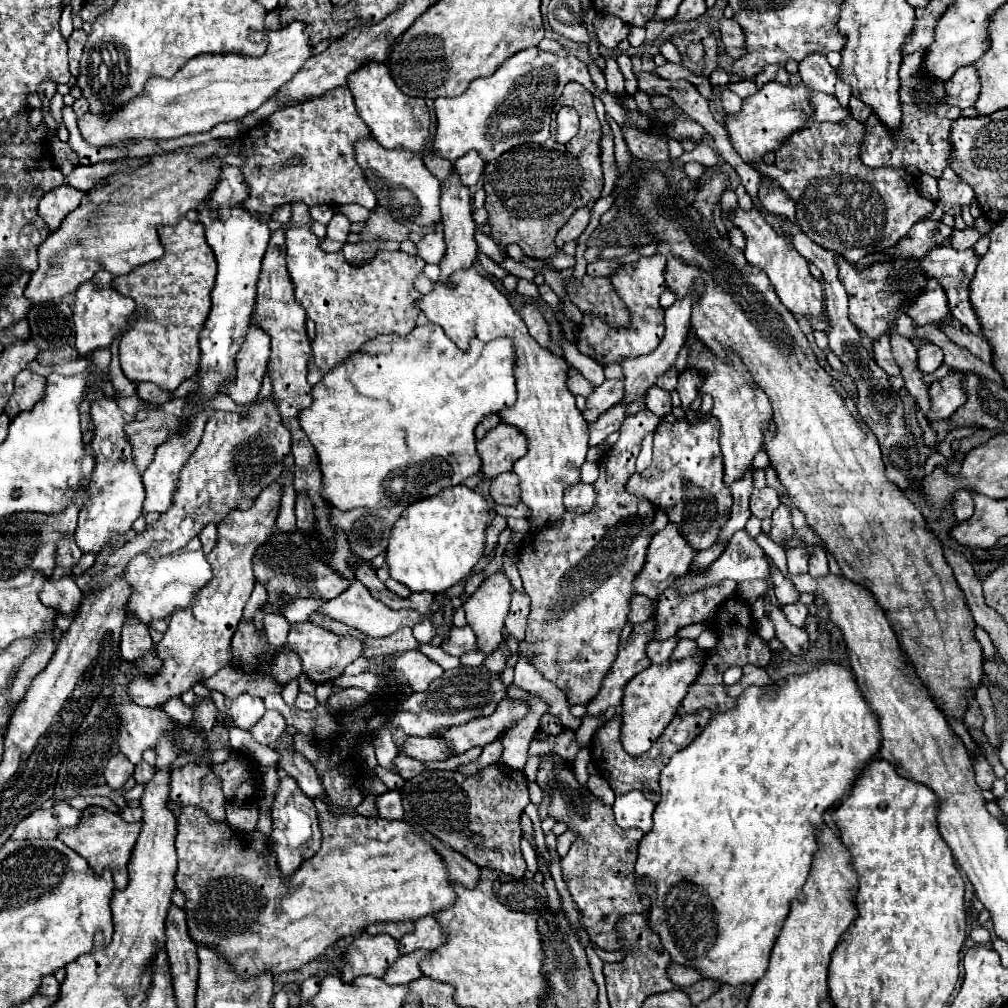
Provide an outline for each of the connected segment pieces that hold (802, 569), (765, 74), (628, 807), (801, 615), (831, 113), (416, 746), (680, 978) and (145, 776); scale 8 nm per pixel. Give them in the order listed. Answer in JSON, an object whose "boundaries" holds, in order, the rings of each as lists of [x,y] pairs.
{"boundaries":[[[[788,548],[786,558],[788,558],[788,572],[790,574],[806,574],[808,572],[810,550],[806,550],[806,548]]],[[[766,64],[754,82],[756,88],[762,88],[766,82],[788,82],[788,72],[778,64]]],[[[632,790],[624,796],[618,796],[612,810],[614,810],[616,824],[620,828],[624,828],[624,830],[640,828],[642,832],[650,832],[654,802],[646,800],[642,792]]],[[[802,594],[800,600],[798,600],[796,604],[792,604],[792,606],[784,606],[782,610],[786,612],[788,622],[794,624],[794,626],[803,628],[809,614],[807,608],[808,604],[812,604],[812,602],[814,602],[814,594]]],[[[814,92],[814,122],[840,122],[850,116],[848,108],[842,108],[836,96]]],[[[418,736],[406,738],[406,742],[402,746],[402,754],[410,756],[410,758],[418,758],[422,762],[450,758],[450,752],[444,742],[440,742],[438,738],[418,738]]],[[[670,964],[668,966],[668,978],[676,984],[676,986],[692,986],[694,982],[698,982],[702,976],[686,966],[678,966],[678,964]]],[[[140,762],[140,764],[136,764],[136,770],[134,770],[134,780],[138,782],[138,784],[146,784],[150,778],[154,776],[154,768],[148,764],[148,762]]]]}

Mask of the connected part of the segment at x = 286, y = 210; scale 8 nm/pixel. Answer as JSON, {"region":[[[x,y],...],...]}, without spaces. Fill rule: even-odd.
{"region":[[[284,204],[274,210],[274,212],[271,214],[271,219],[282,224],[287,224],[290,221],[291,215],[290,204]]]}

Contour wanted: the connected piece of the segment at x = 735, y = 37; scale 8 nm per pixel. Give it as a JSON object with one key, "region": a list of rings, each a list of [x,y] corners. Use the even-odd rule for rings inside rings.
{"region":[[[722,18],[718,22],[718,30],[720,30],[720,42],[722,42],[724,50],[732,58],[742,56],[742,52],[744,52],[744,32],[738,26],[738,22],[736,20],[728,20],[728,18]]]}

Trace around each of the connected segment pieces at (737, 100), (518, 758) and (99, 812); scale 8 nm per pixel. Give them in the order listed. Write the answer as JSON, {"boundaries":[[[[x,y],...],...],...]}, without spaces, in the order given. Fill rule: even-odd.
{"boundaries":[[[[729,91],[729,96],[721,98],[723,109],[728,114],[734,114],[740,110],[742,106],[742,98]]],[[[510,686],[508,698],[510,698],[510,702],[514,702],[514,698],[532,700],[530,714],[526,714],[526,718],[522,718],[522,722],[514,722],[514,726],[510,726],[510,730],[506,730],[506,736],[500,738],[504,744],[504,752],[502,752],[504,764],[508,764],[514,770],[522,770],[528,760],[528,746],[532,742],[532,736],[534,736],[534,732],[538,732],[538,720],[542,714],[548,712],[548,702],[518,686]]],[[[90,806],[82,812],[82,822],[74,828],[66,828],[58,832],[58,838],[72,848],[74,852],[78,852],[82,858],[86,858],[88,866],[92,866],[92,870],[96,874],[102,874],[102,870],[110,870],[112,878],[114,878],[114,888],[116,890],[124,890],[128,886],[128,860],[132,854],[132,848],[136,844],[136,838],[142,830],[142,822],[136,824],[128,824],[124,822],[120,816],[116,816],[114,812],[106,810],[106,808],[98,808],[98,806]]]]}

